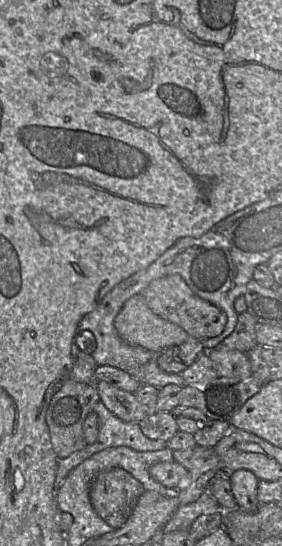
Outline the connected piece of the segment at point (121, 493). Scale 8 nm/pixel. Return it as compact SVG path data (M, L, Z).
M122 468L99 473L91 483L90 502L100 518L113 529L122 527L145 492L141 482Z

